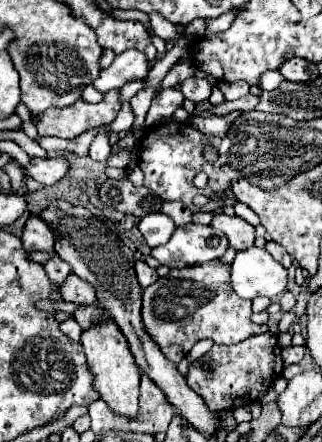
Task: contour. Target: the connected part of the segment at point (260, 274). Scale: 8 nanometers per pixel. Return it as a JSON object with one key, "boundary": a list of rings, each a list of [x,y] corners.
{"boundary":[[[247,248],[245,252],[237,252],[235,260],[231,262],[231,286],[241,298],[257,298],[257,296],[267,296],[267,298],[277,298],[287,290],[289,274],[287,268],[277,262],[265,248]]]}

